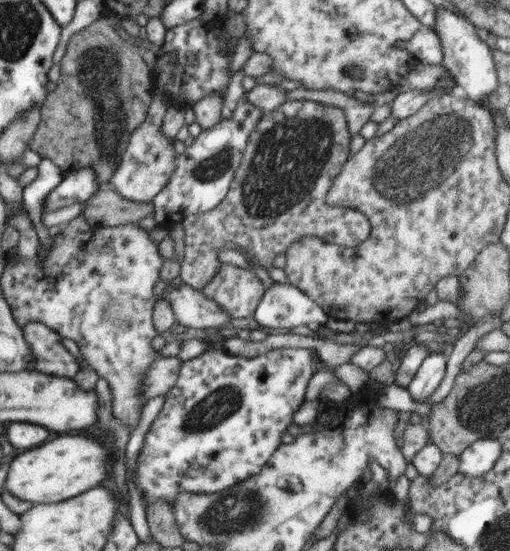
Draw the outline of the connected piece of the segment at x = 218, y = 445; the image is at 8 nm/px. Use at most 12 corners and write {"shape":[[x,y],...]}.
{"shape":[[312,350],[183,362],[145,435],[148,504],[259,474]]}

